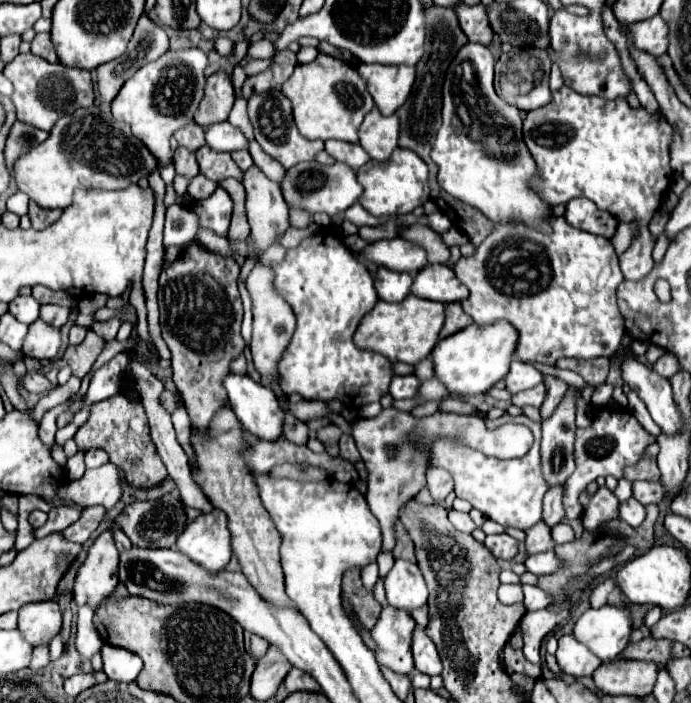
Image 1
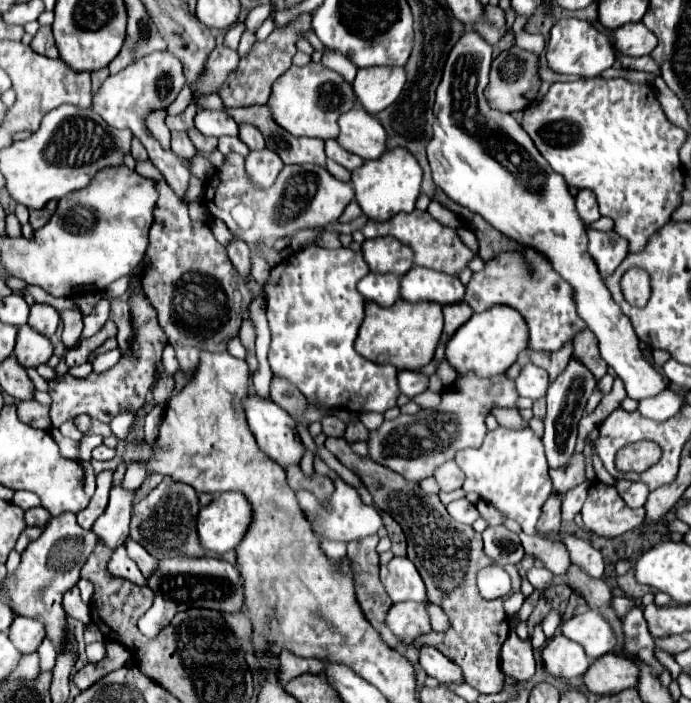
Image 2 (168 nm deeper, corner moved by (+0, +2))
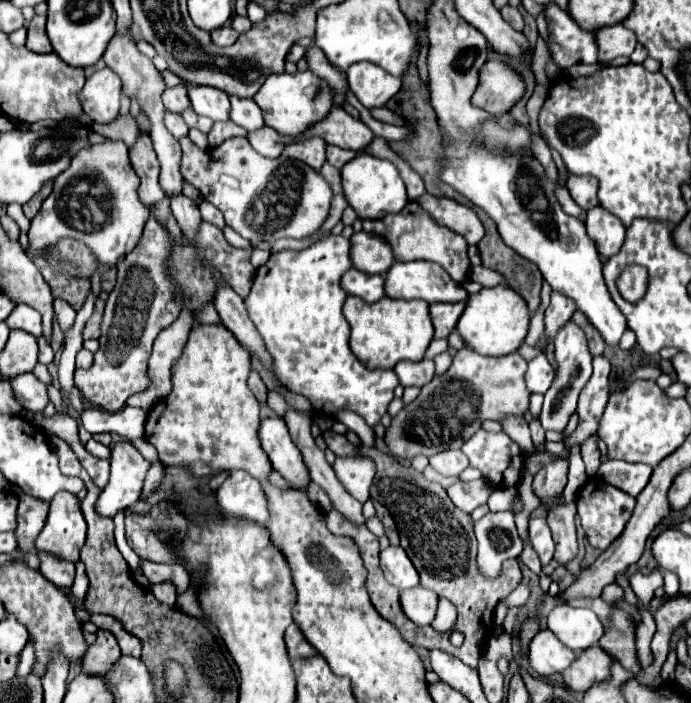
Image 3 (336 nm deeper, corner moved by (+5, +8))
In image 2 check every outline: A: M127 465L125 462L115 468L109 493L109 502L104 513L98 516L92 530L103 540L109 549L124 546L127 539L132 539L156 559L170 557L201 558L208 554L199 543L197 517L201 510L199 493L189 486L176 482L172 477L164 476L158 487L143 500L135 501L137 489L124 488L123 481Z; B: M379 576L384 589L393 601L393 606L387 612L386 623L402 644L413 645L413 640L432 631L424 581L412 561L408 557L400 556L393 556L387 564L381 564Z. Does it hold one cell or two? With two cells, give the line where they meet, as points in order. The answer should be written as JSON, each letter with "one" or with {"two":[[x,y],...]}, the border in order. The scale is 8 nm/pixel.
{"A":{"two":[[135,501],[130,512],[128,537]]},"B":{"two":[[426,601],[404,600],[393,603]]}}

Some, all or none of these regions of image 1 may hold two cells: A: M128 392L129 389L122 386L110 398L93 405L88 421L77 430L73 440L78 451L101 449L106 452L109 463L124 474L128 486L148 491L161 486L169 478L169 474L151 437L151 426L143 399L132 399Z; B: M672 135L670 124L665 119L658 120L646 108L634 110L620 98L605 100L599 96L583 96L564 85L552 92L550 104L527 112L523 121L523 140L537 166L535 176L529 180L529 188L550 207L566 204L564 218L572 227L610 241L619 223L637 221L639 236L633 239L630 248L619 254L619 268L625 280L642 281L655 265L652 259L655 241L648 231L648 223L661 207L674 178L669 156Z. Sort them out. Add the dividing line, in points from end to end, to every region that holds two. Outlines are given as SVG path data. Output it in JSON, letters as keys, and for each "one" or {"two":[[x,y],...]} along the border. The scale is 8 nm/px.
{"A":"one","B":{"two":[[566,204],[574,197],[585,197],[602,209],[609,211],[619,222]]}}

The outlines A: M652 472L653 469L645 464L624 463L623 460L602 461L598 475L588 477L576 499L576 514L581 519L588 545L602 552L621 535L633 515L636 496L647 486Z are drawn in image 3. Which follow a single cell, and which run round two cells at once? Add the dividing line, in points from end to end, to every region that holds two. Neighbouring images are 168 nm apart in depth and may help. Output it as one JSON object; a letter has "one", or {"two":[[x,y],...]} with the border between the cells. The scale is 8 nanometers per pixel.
{"A":{"two":[[597,475],[607,483],[635,497]]}}

